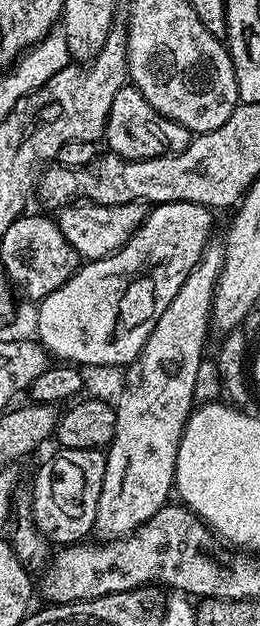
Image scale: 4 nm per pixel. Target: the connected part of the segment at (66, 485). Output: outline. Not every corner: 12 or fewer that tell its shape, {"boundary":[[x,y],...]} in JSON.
{"boundary":[[61,449],[31,516],[57,547],[94,532],[105,453]]}

